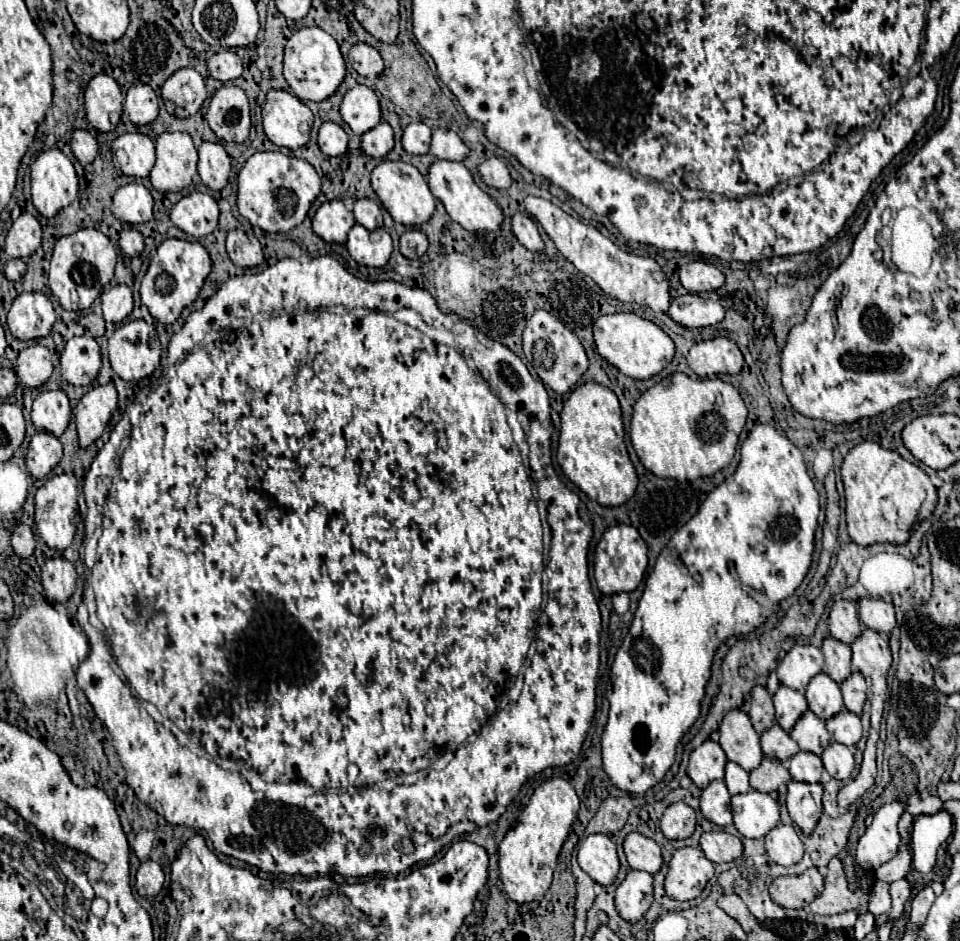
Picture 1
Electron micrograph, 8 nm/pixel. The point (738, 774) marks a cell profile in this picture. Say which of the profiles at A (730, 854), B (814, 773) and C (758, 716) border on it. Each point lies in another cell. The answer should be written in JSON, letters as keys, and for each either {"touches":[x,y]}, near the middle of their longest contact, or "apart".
{"A":"apart","B":"apart","C":"apart"}

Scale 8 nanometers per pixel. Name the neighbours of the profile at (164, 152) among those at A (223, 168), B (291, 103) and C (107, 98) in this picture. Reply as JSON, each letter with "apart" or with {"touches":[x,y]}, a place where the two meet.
{"A":{"touches":[198,158]},"B":"apart","C":"apart"}

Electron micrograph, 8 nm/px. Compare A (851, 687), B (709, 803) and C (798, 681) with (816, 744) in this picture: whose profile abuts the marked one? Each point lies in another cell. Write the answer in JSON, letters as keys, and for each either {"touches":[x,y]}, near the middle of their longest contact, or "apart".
{"A":"apart","B":"apart","C":"apart"}

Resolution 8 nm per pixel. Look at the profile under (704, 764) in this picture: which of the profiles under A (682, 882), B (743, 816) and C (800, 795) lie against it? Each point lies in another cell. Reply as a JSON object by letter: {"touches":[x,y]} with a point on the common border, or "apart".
{"A":"apart","B":"apart","C":"apart"}

